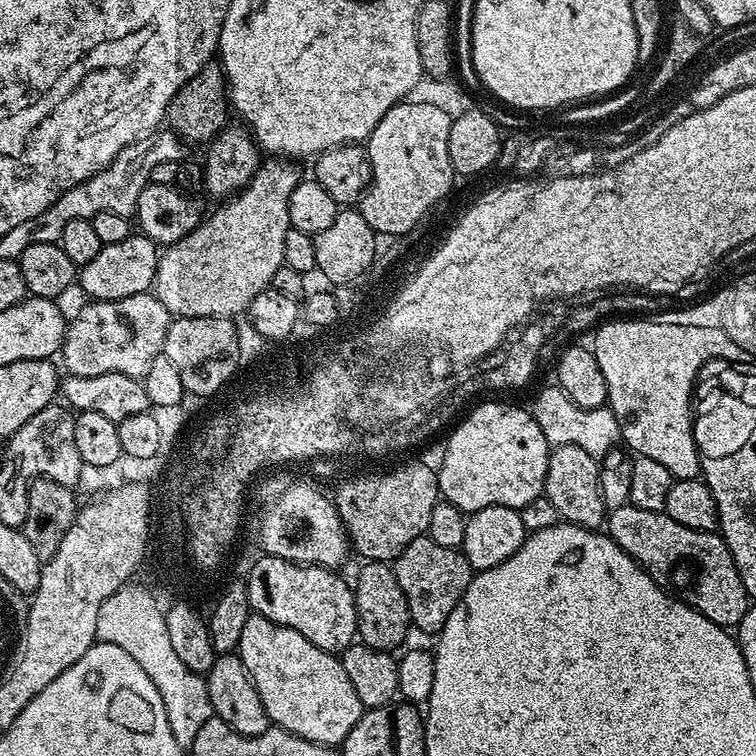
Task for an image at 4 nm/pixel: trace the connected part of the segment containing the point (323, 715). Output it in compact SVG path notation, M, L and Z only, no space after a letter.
M248 616L242 626L238 655L258 690L258 698L262 698L262 706L266 706L269 721L298 738L306 738L315 744L343 745L350 730L354 730L354 726L360 721L360 715L366 711L350 678L346 678L343 663L333 653L314 646L310 638L302 638L298 630L290 630L290 626L270 622L270 618L265 616Z

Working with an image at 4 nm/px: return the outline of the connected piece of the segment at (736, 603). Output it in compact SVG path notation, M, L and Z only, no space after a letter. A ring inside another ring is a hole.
M631 502L607 513L606 532L647 570L656 584L698 610L698 614L729 630L739 625L750 606L750 597L723 536L678 526L664 511L642 510Z

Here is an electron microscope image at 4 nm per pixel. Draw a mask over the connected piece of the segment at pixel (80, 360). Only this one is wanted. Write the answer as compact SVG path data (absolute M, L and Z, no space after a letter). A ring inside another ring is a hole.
M151 291L117 300L88 300L85 305L76 317L68 320L62 349L65 368L63 371L69 376L82 378L90 378L98 374L126 374L143 378L150 362L154 362L154 358L164 351L166 330L174 319L166 310L166 306L162 306L162 302Z

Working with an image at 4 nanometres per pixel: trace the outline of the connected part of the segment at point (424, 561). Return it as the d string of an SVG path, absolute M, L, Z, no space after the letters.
M427 534L414 538L402 554L391 561L392 573L398 578L398 586L402 586L402 594L406 594L406 606L415 627L424 632L438 634L442 626L446 626L446 618L450 618L454 606L466 594L466 586L470 586L474 575L470 562L460 548L438 546Z

